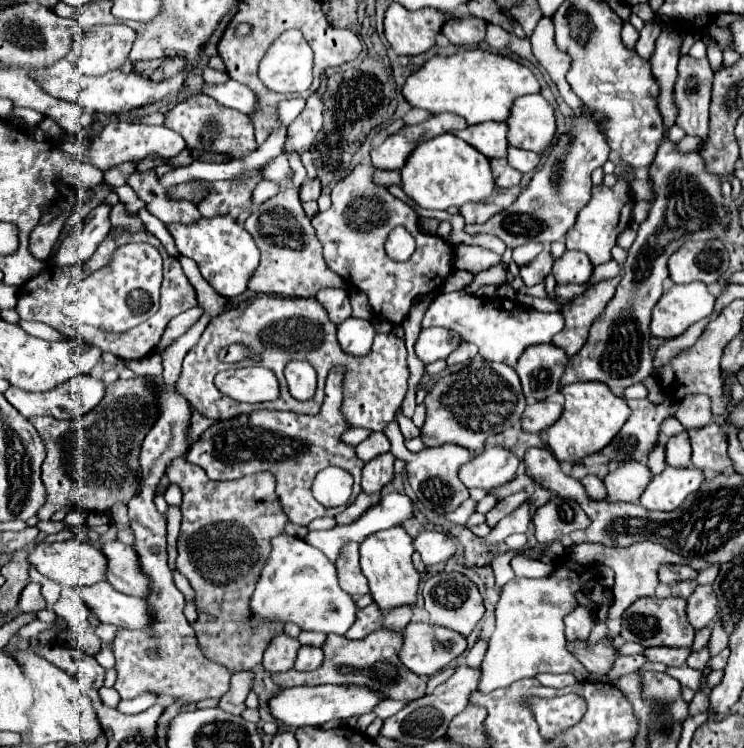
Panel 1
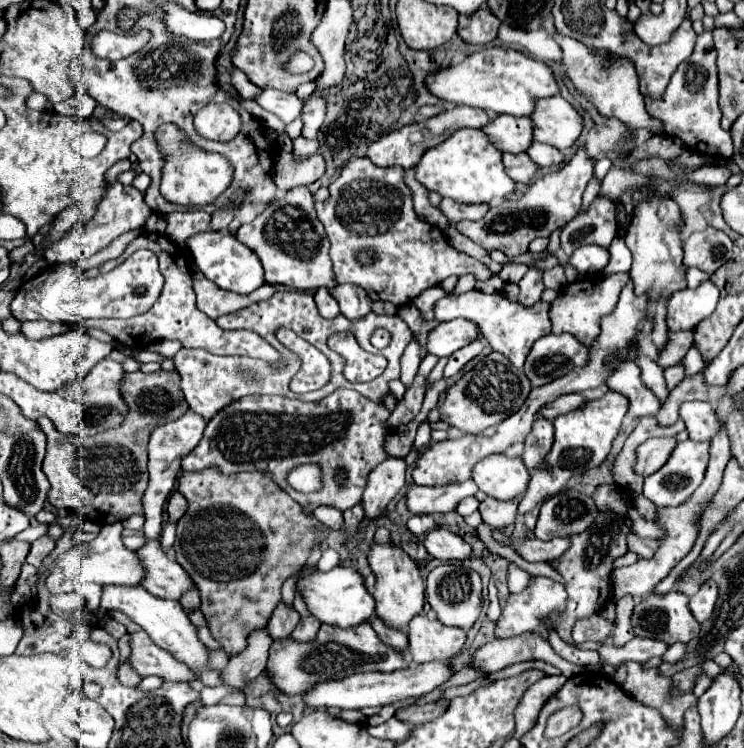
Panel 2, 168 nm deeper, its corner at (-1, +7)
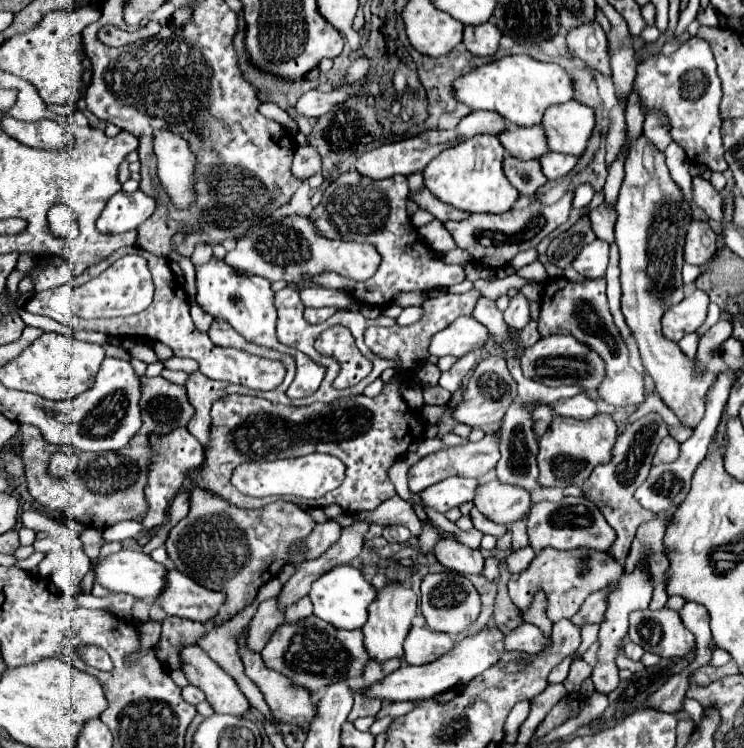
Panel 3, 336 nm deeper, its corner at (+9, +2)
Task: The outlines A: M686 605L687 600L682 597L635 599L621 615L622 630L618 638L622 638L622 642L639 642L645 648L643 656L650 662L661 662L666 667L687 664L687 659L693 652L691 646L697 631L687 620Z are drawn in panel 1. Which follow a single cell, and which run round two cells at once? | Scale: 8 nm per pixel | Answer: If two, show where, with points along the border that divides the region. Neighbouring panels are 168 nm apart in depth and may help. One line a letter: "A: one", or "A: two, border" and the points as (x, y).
A: two, border (690, 647), (649, 646), (645, 649)

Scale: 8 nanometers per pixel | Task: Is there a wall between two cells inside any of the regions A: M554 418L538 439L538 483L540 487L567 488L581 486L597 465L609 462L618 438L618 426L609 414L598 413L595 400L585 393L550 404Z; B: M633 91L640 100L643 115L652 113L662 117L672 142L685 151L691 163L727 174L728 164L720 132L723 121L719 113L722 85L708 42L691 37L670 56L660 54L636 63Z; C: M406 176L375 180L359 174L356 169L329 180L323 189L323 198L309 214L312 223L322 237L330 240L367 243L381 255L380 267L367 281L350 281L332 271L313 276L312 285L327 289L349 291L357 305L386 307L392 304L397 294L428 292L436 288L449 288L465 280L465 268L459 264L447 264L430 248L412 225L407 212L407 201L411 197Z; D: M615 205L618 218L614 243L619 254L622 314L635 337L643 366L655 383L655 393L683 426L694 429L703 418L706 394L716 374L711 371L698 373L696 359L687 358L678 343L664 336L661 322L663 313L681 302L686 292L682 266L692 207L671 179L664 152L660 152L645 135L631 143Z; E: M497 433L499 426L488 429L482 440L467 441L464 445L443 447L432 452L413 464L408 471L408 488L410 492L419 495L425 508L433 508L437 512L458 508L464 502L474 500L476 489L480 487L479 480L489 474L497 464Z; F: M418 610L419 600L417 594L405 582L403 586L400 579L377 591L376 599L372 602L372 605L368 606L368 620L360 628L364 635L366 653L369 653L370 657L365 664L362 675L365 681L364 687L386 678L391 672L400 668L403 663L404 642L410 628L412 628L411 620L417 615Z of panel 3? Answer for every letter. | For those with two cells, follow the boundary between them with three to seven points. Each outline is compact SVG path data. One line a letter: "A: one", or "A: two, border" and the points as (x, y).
A: two, border (598, 413), (587, 419), (554, 415)
B: one
C: one
D: one
E: two, border (474, 478), (453, 475), (432, 483), (417, 494)
F: two, border (370, 658), (374, 657), (379, 661), (383, 661), (395, 656), (401, 659)

